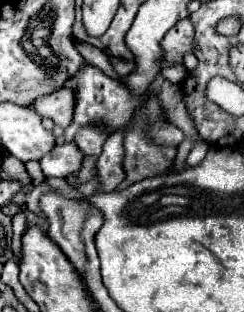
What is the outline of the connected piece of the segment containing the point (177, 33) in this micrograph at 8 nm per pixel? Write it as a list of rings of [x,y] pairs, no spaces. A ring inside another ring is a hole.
[[[189,18],[179,22],[179,26],[173,26],[163,38],[163,50],[167,50],[167,58],[163,66],[173,64],[173,60],[181,60],[187,52],[193,52],[195,48],[193,38],[195,38],[195,28]]]

